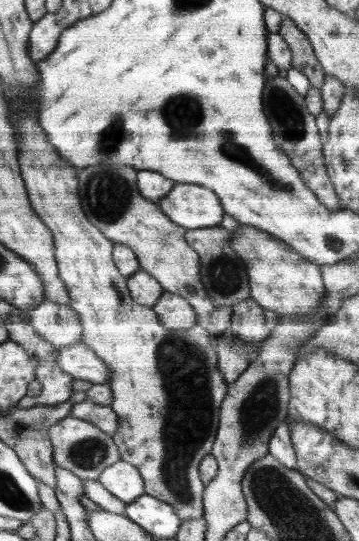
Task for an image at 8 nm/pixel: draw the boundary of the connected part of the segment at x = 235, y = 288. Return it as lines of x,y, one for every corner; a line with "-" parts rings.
221,226
187,229
185,239
200,257
200,281
208,298
212,299
212,305
232,307
251,297
246,263
230,246
232,231

